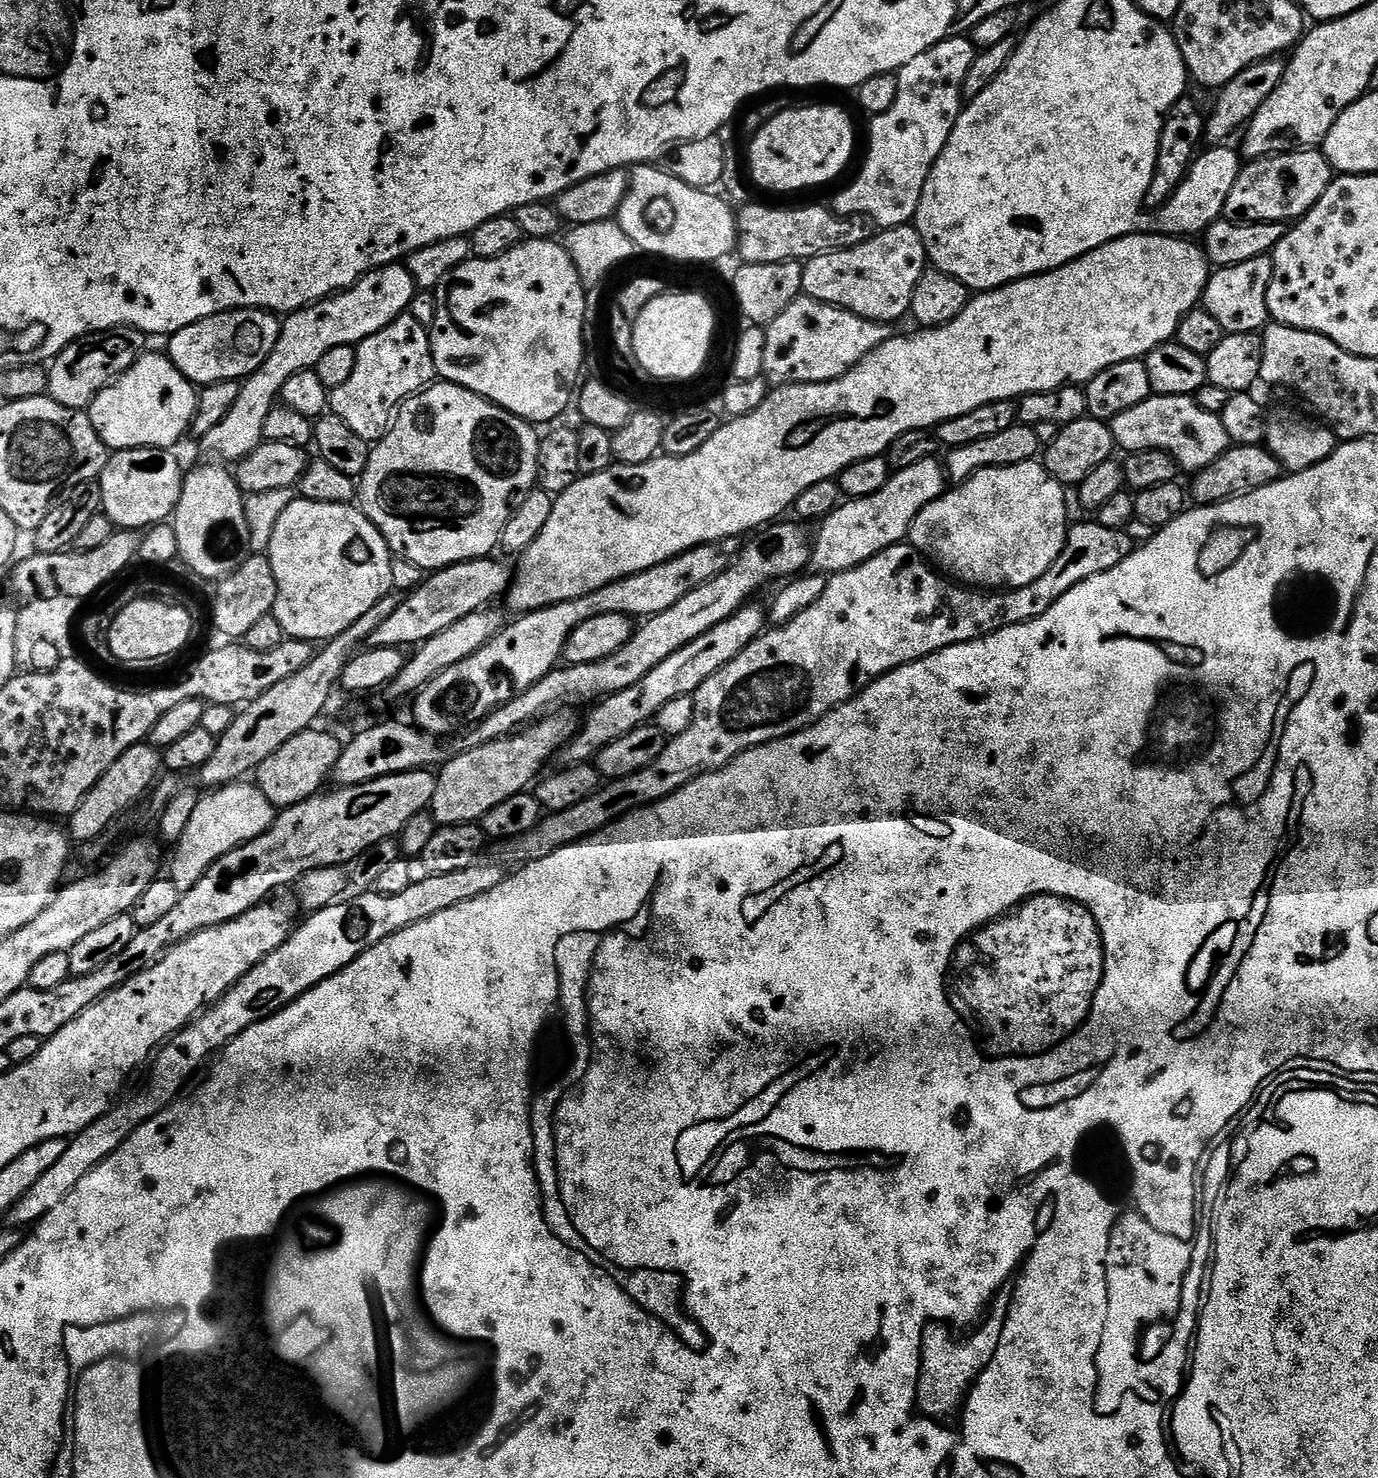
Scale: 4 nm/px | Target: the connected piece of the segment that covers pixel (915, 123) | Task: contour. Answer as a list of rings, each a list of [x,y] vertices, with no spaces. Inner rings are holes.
[[[967,35],[951,36],[938,42],[930,50],[918,54],[918,58],[910,58],[910,62],[906,62],[906,66],[902,66],[895,73],[898,98],[894,98],[894,106],[890,106],[886,114],[871,117],[872,125],[868,128],[868,157],[865,158],[864,169],[857,174],[856,181],[837,194],[834,208],[839,215],[862,216],[877,225],[880,223],[881,229],[899,228],[901,224],[907,224],[915,217],[922,190],[926,186],[926,178],[930,178],[934,162],[938,162],[946,142],[950,142],[950,134],[966,103],[966,74],[976,61],[977,55],[978,49]]]

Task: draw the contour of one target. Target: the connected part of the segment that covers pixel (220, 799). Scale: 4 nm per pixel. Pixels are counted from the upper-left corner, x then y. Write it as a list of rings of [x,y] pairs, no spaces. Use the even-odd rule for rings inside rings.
[[[255,783],[227,784],[225,788],[217,788],[201,795],[185,832],[174,845],[176,853],[172,856],[172,872],[170,872],[174,886],[178,886],[180,893],[193,888],[198,878],[208,873],[208,867],[215,860],[261,836],[272,826],[273,819],[272,804]]]

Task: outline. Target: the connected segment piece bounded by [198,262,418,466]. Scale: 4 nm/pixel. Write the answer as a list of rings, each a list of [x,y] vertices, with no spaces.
[[[397,262],[388,264],[384,268],[376,268],[373,272],[367,272],[361,280],[356,281],[352,287],[344,289],[343,292],[328,296],[324,300],[319,300],[317,304],[310,304],[307,308],[301,308],[300,311],[291,313],[281,323],[278,342],[274,342],[274,350],[270,350],[266,362],[262,362],[262,366],[258,366],[258,370],[241,383],[238,398],[234,398],[234,406],[230,406],[230,414],[226,414],[226,418],[222,418],[222,422],[218,426],[214,426],[214,430],[210,430],[210,434],[199,437],[198,444],[200,444],[201,450],[209,452],[212,455],[209,457],[228,466],[246,459],[259,444],[264,443],[266,418],[272,413],[273,408],[277,407],[282,386],[286,386],[286,382],[290,382],[290,378],[294,378],[294,374],[313,371],[318,361],[328,351],[334,350],[334,346],[361,344],[363,340],[370,338],[370,334],[378,334],[378,330],[390,326],[390,322],[394,322],[411,309],[412,299],[416,297],[417,291],[414,278],[410,278],[407,267],[403,263]]]

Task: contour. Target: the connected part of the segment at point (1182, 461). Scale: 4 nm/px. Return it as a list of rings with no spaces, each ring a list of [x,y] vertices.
[[[1153,394],[1146,402],[1138,402],[1138,406],[1115,416],[1110,427],[1117,449],[1124,448],[1125,453],[1146,450],[1168,452],[1188,474],[1195,474],[1210,466],[1230,447],[1226,426],[1222,426],[1220,417],[1202,410],[1202,406],[1198,406],[1191,396]]]

